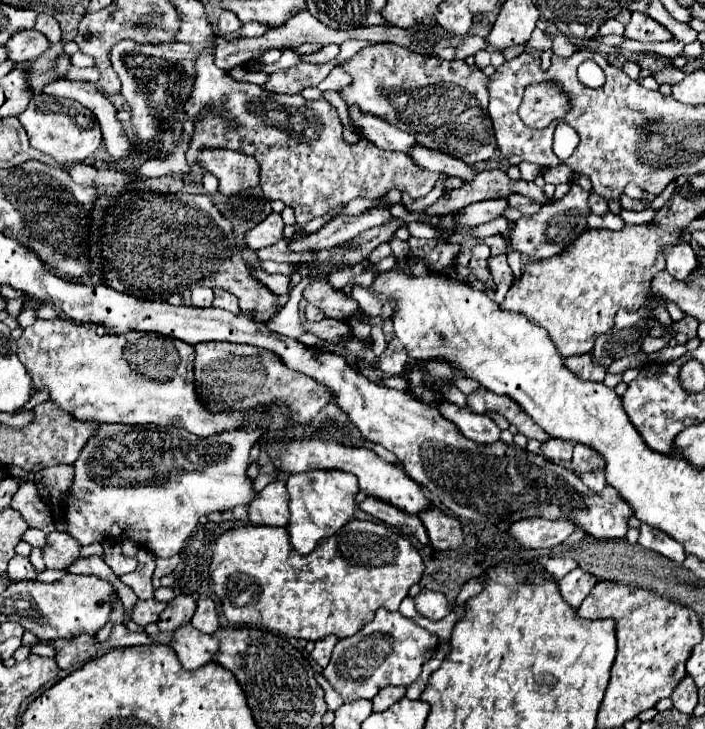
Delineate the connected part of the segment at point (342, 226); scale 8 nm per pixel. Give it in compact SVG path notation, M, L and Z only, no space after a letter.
M372 209L368 213L360 213L360 215L354 215L354 217L336 217L330 223L326 223L322 229L318 229L316 233L310 233L302 239L292 239L288 243L288 249L294 251L294 253L330 249L334 245L342 245L342 243L354 239L352 233L362 233L370 227L386 225L392 219L394 217L386 209Z

